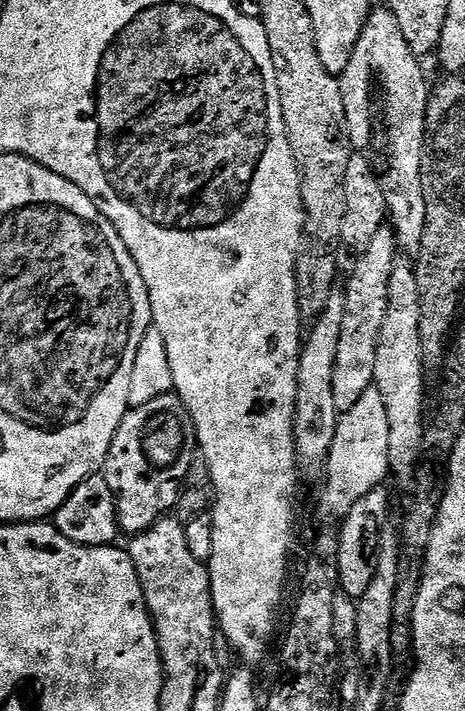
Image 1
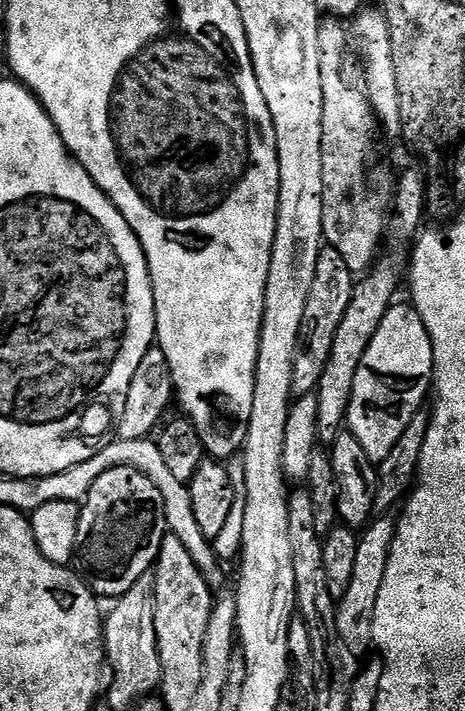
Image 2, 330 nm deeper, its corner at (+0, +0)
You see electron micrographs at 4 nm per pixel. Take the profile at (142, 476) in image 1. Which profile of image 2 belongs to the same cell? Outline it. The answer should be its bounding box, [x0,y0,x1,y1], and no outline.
[75,468,169,597]

